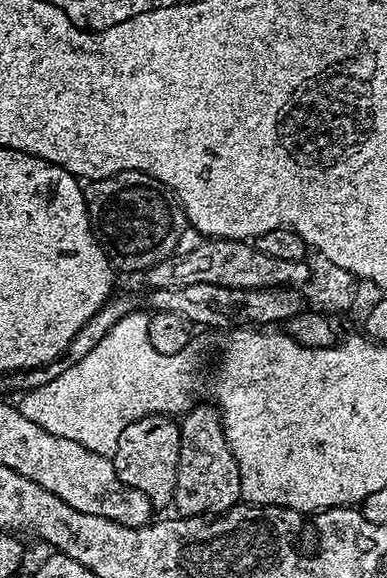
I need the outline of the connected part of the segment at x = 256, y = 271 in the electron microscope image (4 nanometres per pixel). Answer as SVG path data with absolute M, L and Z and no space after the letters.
M215 240L202 242L198 252L191 256L171 255L158 264L146 269L144 279L150 288L179 288L185 284L215 284L221 288L270 288L272 286L295 286L311 279L309 263L306 260L285 260L272 258L259 252L245 240Z

